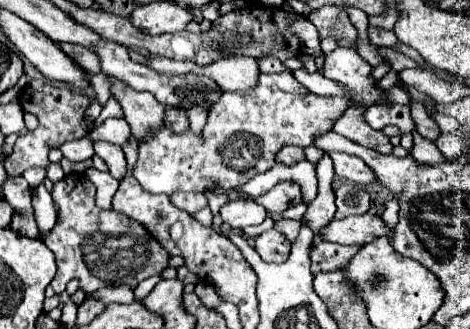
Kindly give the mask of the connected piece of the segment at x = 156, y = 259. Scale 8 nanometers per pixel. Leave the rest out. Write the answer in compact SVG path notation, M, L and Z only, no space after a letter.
M66 175L58 183L54 183L52 199L54 199L54 203L58 205L60 211L58 211L58 221L56 221L54 229L44 237L44 243L56 255L58 273L50 283L56 293L62 293L70 279L80 279L80 287L86 293L96 293L102 287L122 285L122 283L126 283L134 289L140 281L144 281L152 275L158 275L162 269L168 267L168 257L170 257L168 251L162 249L162 245L140 223L132 221L124 213L118 213L114 209L106 211L106 209L100 209L96 205L96 187L88 177L84 177L84 175Z

